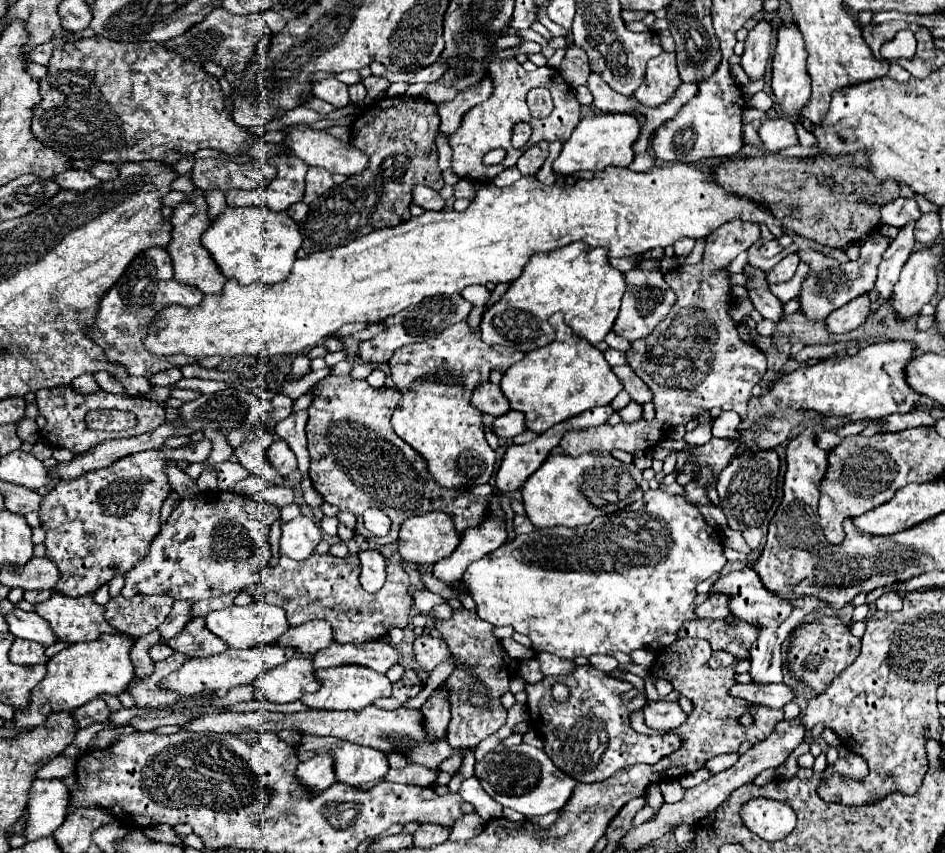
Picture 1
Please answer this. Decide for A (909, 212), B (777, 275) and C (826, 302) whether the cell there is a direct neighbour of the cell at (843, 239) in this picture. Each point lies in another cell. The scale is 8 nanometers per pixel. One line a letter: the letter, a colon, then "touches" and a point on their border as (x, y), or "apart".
A: touches (883, 206)
B: apart
C: touches (868, 236)

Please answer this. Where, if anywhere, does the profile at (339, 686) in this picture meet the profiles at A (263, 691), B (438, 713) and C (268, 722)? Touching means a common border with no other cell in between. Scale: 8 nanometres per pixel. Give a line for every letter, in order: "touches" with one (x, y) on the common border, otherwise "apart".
A: touches (313, 692)
B: apart
C: touches (342, 710)

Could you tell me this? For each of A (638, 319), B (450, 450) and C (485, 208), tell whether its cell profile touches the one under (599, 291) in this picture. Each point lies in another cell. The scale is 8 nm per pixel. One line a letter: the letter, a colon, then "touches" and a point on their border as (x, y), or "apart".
A: touches (620, 301)
B: touches (499, 345)
C: touches (559, 248)

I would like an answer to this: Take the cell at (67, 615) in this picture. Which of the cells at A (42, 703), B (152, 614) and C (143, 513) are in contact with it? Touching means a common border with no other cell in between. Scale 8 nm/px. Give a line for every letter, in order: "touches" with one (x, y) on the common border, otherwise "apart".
A: touches (93, 640)
B: touches (105, 620)
C: touches (69, 596)

